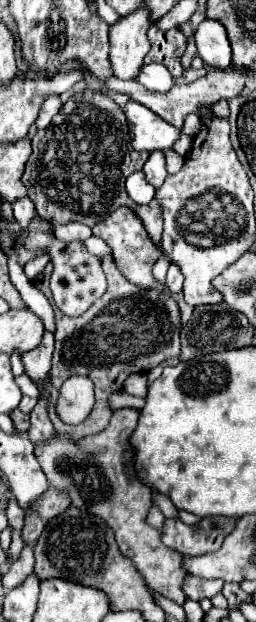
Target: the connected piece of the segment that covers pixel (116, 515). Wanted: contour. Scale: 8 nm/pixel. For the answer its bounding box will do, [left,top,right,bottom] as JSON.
[36,408,186,604]

